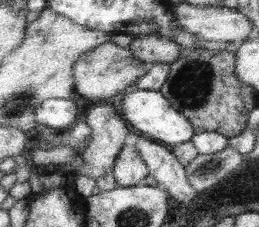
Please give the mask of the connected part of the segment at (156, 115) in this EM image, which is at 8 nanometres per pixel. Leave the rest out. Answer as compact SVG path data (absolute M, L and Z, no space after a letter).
M137 88L127 93L122 100L121 112L134 131L139 131L161 144L168 144L172 147L179 146L192 142L196 135L196 129L191 120L183 115L183 112L180 112L178 108L175 108L161 90L149 91Z

